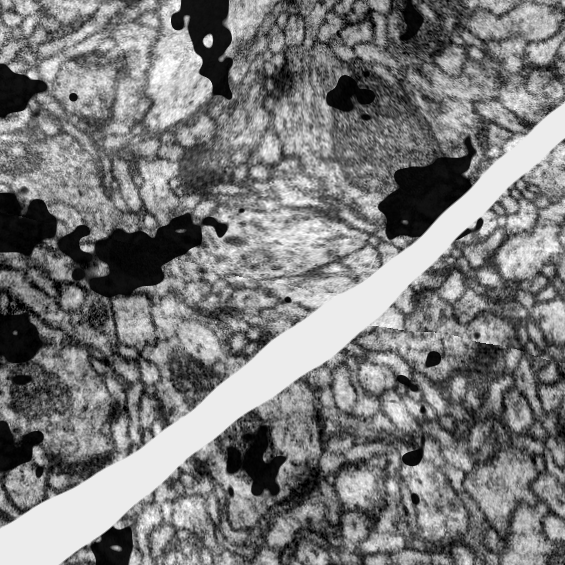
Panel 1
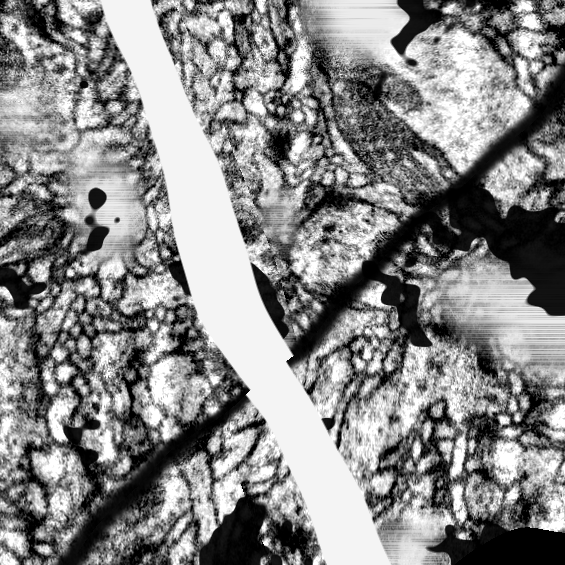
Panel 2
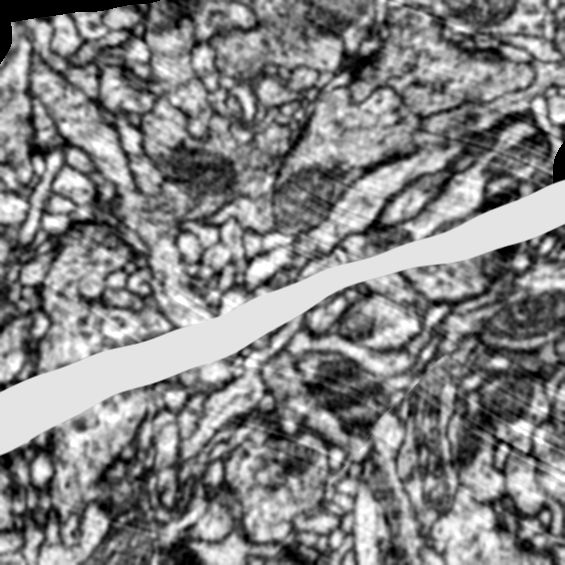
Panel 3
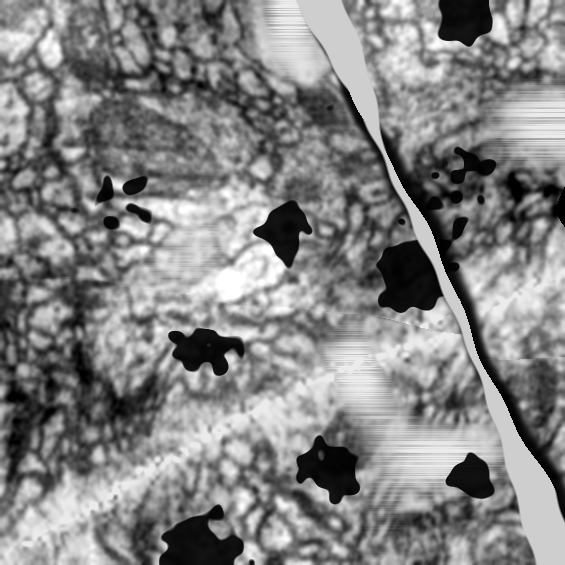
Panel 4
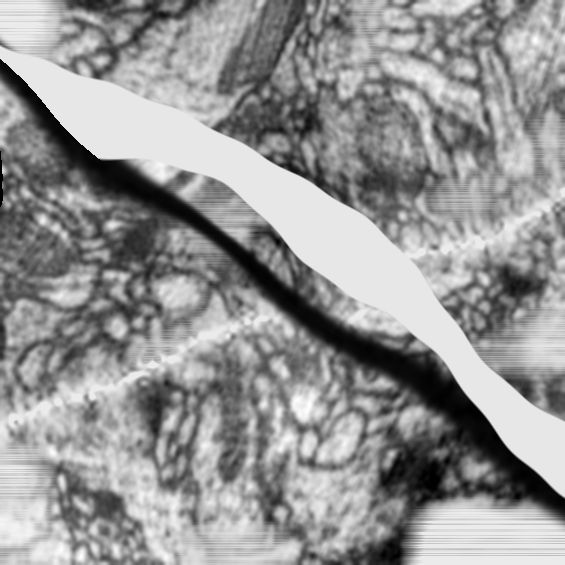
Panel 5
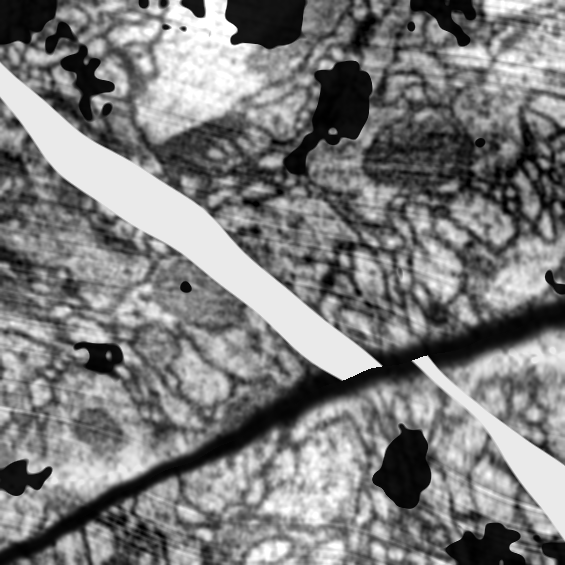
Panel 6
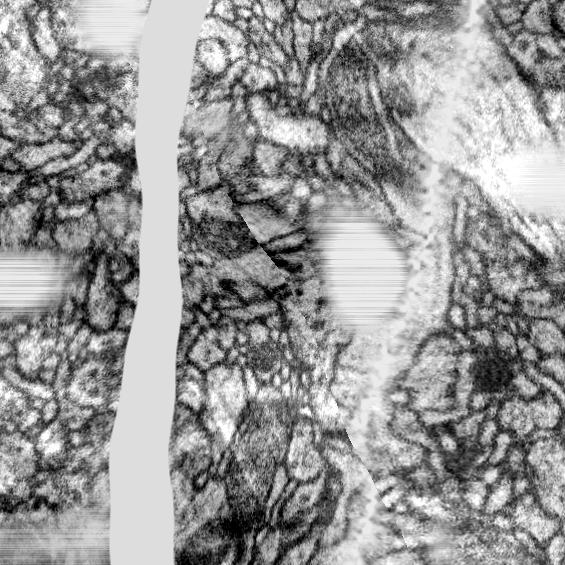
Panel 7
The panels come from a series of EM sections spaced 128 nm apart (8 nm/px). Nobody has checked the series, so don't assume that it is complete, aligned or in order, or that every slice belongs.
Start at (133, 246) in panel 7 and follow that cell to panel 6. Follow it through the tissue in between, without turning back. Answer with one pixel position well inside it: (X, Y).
(441, 272)

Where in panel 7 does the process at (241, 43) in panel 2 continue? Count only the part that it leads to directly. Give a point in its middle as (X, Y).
(255, 78)

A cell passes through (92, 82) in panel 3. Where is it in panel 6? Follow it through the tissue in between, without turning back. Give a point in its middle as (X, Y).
(559, 111)

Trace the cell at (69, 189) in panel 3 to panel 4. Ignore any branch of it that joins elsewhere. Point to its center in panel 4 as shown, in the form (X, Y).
(61, 192)

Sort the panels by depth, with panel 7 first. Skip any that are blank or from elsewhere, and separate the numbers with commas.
7, 2, 5, 6, 1, 4, 3

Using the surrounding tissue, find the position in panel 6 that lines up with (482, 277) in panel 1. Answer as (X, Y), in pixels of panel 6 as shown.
(499, 297)

